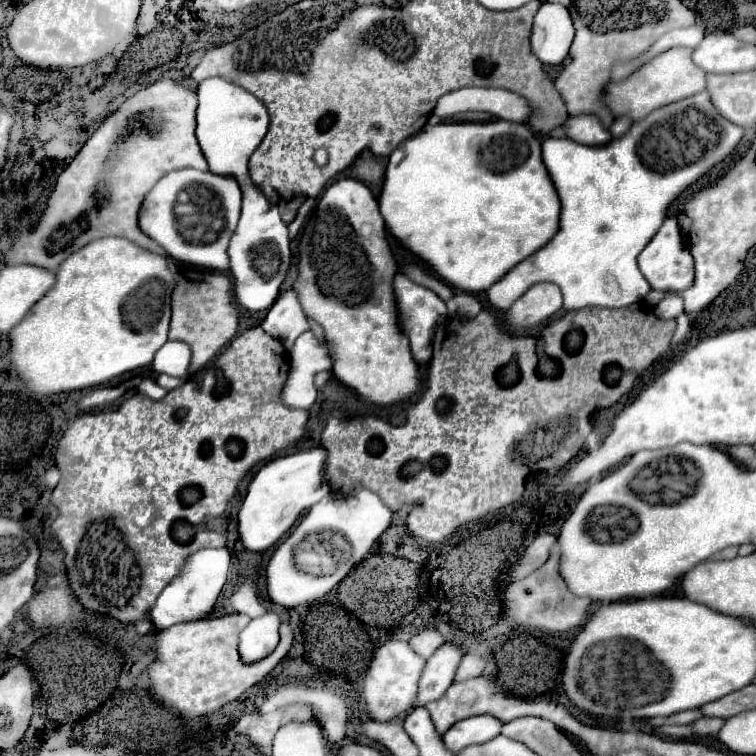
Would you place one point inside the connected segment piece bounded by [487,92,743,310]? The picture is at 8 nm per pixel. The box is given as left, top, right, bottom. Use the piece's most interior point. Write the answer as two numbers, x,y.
613,198

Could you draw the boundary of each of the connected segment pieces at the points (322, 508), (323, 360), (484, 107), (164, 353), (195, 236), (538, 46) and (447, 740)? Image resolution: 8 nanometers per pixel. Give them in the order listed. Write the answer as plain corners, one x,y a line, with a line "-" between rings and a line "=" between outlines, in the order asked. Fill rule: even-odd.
357,488
355,496
351,494
347,498
323,498
307,512
307,522
315,522
315,526
331,526
331,530
339,530
339,534
343,534
347,542
351,542
351,558
347,558
347,566
351,566
351,562
359,564
359,558
365,558
373,542
391,526
391,520
393,512
381,502
377,494
365,488
=
303,332
293,348
291,348
291,374
285,382
287,390
295,390
295,398
303,398
307,394
307,382
311,382
311,374
327,372
333,368
331,348
327,342
317,340
313,332
=
469,86
441,96
433,112
441,118
449,118
459,112
487,112
509,122
527,122
531,108
527,100
515,92
=
167,342
155,354
153,370
165,372
175,378
185,378
189,374
189,364
189,346
185,342
=
185,168
185,170
175,170
165,174
155,184
155,188
147,194
139,210
139,228
151,240
163,246
169,258
223,272
229,268
227,246
229,246
231,234
235,232
239,212
241,212
241,190
233,178
-
181,192
189,192
189,196
197,198
195,214
179,212
-
195,222
201,222
201,224
195,224
=
543,2
531,34
531,52
543,62
557,66
569,54
573,42
573,22
569,10
561,4
=
471,716
453,724
443,734
443,744
451,754
459,754
471,744
483,744
501,732
501,722
493,716

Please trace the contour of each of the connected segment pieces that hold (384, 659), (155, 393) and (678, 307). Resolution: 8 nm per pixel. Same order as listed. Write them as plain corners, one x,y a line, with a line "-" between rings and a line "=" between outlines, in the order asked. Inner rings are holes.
391,640
375,650
371,664
363,678
363,698
367,702
367,712
375,722
387,722
401,712
411,710
411,702
417,694
419,674
425,666
425,660
419,658
411,646
403,640
=
149,378
139,384
139,392
145,394
145,396
149,396
151,400
161,400
161,398
167,394
165,388
161,388
157,382
153,382
153,380
149,380
=
671,294
667,296
665,300
659,302
659,306
655,306
655,316
657,318
663,318
663,320
669,320
669,318
675,318
683,312
683,298
679,298
677,294

